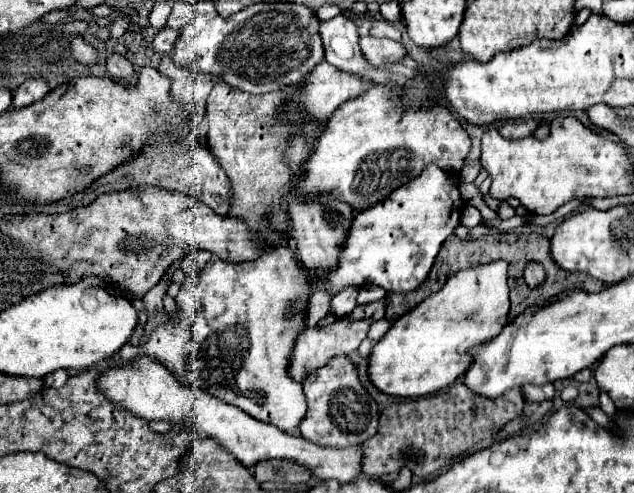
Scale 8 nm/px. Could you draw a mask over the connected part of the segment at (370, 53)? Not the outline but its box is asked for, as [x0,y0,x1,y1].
[361,36,407,66]

